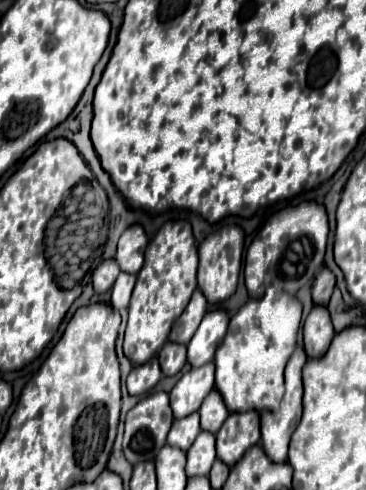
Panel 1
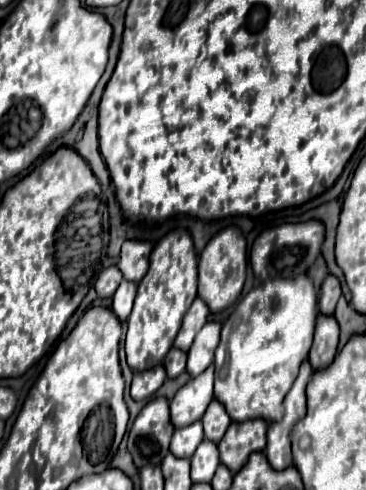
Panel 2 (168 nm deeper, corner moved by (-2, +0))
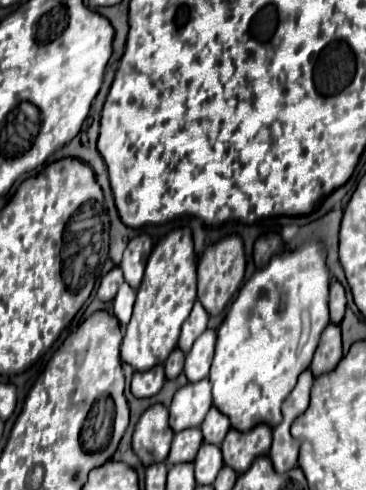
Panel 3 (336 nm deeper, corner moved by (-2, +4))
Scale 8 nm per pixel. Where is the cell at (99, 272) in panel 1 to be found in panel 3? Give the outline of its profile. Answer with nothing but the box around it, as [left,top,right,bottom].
[98,267,124,301]

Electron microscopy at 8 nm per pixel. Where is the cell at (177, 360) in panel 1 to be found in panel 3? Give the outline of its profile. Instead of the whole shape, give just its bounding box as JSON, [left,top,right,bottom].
[164,349,184,379]

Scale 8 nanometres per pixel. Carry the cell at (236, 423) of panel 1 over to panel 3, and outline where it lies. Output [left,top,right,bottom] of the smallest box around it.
[220,425,272,473]

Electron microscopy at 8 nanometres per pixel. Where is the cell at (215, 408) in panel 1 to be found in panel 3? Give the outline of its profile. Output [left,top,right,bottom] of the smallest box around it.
[200,407,230,445]

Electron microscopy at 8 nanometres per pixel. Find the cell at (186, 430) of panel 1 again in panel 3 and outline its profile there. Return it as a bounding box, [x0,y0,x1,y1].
[168,429,202,465]

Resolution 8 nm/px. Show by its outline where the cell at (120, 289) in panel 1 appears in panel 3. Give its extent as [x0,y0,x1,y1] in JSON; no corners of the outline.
[114,283,136,327]

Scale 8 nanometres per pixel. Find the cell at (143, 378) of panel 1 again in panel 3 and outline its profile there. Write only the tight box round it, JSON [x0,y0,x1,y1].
[132,365,166,399]

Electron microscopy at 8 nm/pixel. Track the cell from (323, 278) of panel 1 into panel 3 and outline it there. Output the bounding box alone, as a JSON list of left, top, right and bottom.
[330,279,346,325]

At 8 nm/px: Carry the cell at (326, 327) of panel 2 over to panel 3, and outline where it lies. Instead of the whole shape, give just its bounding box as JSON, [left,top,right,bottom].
[310,325,342,377]

